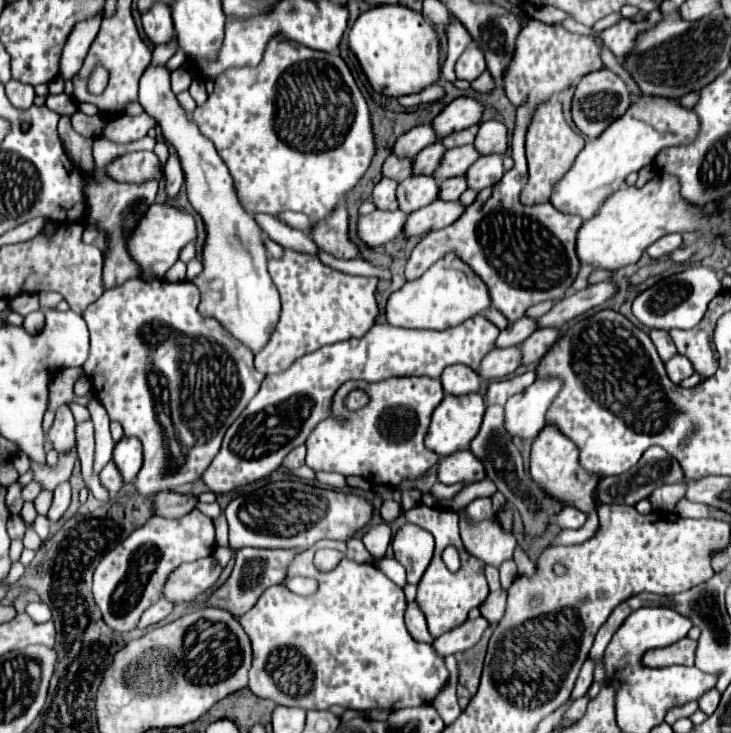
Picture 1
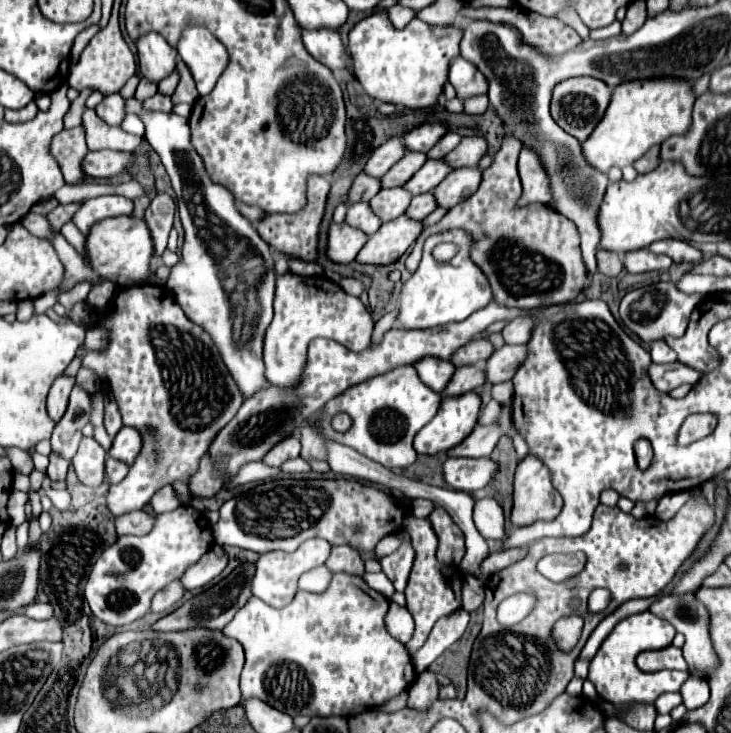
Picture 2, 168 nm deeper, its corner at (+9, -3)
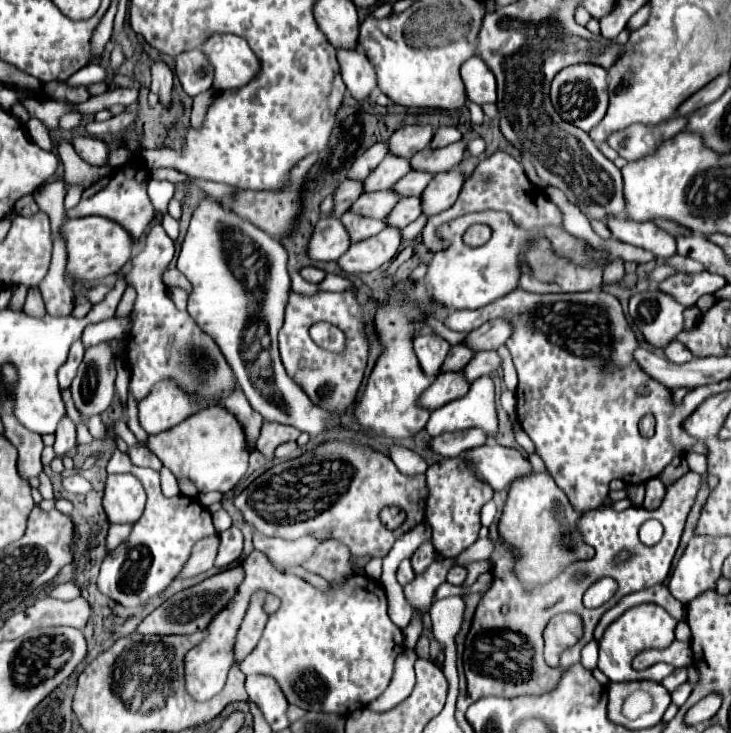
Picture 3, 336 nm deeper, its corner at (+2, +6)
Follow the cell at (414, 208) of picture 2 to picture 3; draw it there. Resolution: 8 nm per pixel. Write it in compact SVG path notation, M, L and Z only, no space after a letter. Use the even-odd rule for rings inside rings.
M408 196L408 198L400 198L398 204L392 208L392 212L386 216L386 226L390 228L406 228L410 222L414 222L420 216L420 198L416 196Z

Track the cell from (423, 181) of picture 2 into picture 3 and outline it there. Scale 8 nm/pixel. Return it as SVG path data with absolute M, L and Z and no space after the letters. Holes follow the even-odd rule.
M408 172L404 178L400 178L392 190L398 196L420 196L424 192L424 188L428 186L428 180L432 180L432 174L428 172Z

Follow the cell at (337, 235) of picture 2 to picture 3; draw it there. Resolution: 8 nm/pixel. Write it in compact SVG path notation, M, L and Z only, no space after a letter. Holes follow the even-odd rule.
M324 216L318 220L310 236L308 258L314 262L338 260L348 246L350 246L350 240L348 240L348 234L344 234L344 226L340 224L340 220L332 220Z

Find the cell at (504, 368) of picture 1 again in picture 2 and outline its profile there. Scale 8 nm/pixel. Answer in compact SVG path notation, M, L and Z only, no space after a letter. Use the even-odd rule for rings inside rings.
M463 365L457 367L457 373L453 375L453 381L449 381L449 389L445 389L445 395L463 395L467 391L473 391L475 387L481 387L487 381L485 367L477 365Z

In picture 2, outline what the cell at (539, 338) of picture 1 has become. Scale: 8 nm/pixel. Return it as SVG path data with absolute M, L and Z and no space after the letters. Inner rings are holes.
M503 345L487 361L487 383L501 383L513 379L515 371L527 359L527 345Z

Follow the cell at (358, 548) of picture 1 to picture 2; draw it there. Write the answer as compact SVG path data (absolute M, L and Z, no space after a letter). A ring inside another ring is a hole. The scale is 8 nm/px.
M341 545L341 547L333 547L331 555L325 563L333 573L351 573L351 575L363 575L363 561L361 555L355 547L351 545Z

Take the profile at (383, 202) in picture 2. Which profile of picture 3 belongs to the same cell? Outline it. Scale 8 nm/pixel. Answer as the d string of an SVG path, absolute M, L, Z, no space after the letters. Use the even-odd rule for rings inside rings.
M392 190L368 192L368 194L362 194L348 208L348 212L358 214L358 216L366 216L366 218L380 218L380 220L384 220L384 216L388 216L388 212L394 208L396 202L398 202L398 196Z

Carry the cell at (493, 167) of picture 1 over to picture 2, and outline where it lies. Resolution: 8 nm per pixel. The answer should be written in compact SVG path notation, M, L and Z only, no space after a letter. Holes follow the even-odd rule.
M459 167L433 189L439 207L455 207L457 203L465 201L471 193L475 193L481 185L481 169L479 167Z

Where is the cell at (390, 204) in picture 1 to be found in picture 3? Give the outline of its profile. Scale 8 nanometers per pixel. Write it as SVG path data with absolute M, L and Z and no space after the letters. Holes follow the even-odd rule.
M346 212L342 218L342 224L350 236L350 242L360 242L366 238L376 236L380 230L384 230L384 222L382 220L372 220L372 218L364 218L364 216L352 216L350 212Z

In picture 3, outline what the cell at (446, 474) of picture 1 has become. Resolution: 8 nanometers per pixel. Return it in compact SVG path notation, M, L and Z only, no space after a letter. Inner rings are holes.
M484 444L474 450L468 450L466 458L472 462L478 476L486 480L494 490L508 488L514 480L532 472L530 462L518 450L500 444Z

